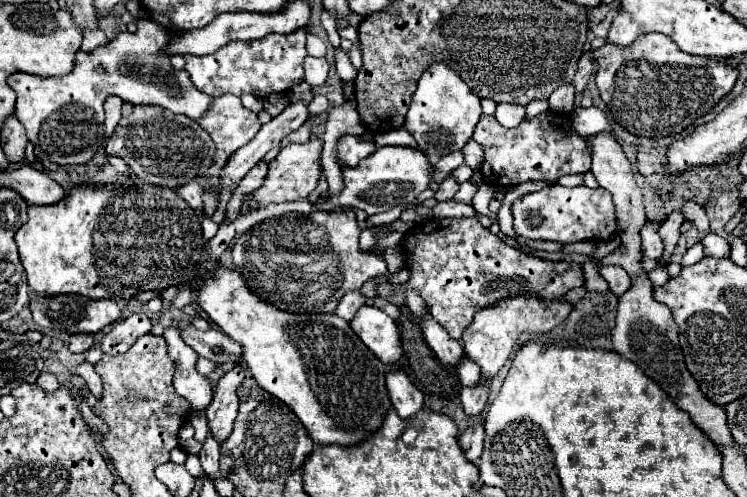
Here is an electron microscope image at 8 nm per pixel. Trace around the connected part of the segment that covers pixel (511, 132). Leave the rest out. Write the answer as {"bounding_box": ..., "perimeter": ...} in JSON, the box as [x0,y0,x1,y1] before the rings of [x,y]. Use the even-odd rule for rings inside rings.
{"bounding_box":[472,111,590,187],"perimeter":[[[544,111],[532,119],[524,117],[514,129],[504,129],[494,121],[494,115],[482,115],[472,139],[484,149],[480,171],[488,185],[510,187],[526,181],[544,181],[554,185],[562,175],[590,171],[590,137],[574,131],[570,115],[564,113]]]}

